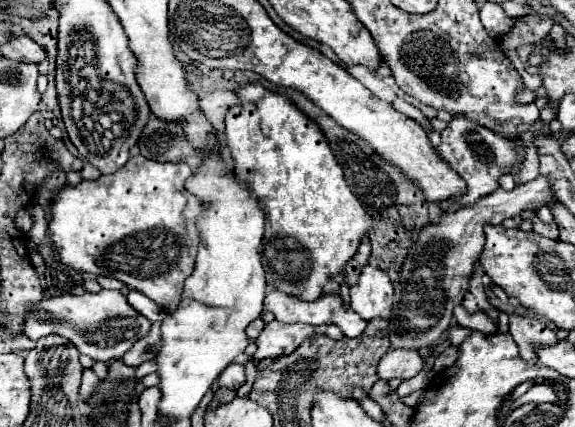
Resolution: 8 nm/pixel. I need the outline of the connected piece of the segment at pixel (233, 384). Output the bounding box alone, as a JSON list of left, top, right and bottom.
[218,364,246,392]

